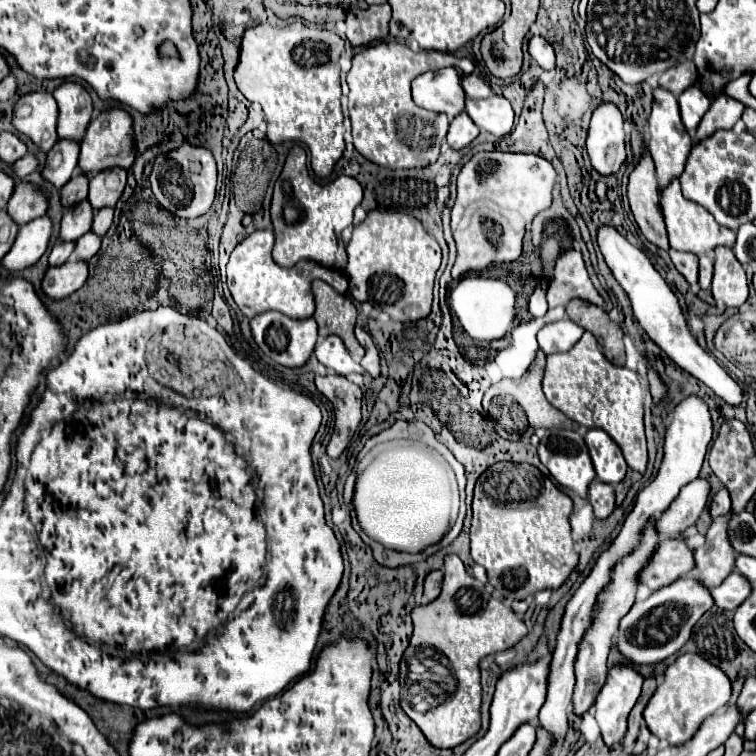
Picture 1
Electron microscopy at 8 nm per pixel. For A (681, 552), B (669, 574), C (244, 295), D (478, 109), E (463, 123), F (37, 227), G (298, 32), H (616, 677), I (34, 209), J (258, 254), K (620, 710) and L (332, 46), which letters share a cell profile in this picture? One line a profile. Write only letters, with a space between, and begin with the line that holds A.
A B
C J
D
E
F
G L
H K
I

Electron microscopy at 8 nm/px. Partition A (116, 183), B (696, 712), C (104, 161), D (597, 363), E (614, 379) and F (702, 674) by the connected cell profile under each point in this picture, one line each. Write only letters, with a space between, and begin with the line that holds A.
A
B F
C
D E

